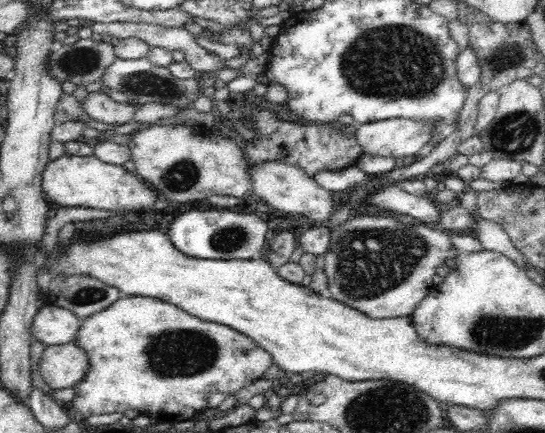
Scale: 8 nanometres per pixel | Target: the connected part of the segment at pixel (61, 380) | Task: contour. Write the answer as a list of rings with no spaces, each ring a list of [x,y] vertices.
[[[75,342],[46,346],[38,368],[53,390],[77,386],[89,372],[89,358]]]

